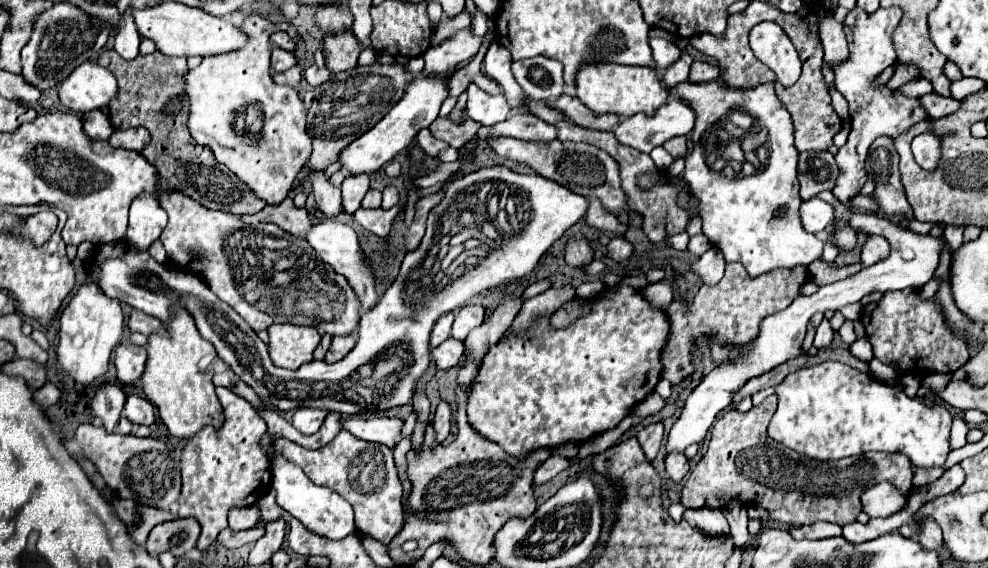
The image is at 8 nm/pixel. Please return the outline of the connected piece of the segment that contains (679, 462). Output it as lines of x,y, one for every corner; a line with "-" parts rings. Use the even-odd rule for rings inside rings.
669,453
665,457
665,473
673,483
681,483
687,471
689,471
689,461
683,453

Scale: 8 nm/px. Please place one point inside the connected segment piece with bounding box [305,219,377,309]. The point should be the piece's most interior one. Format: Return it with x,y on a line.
337,244

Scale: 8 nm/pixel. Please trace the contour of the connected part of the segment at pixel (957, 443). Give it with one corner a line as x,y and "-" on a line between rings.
957,417
957,419
953,421
953,427
951,427
951,449
965,445
965,435
967,435
967,431
969,431
967,423

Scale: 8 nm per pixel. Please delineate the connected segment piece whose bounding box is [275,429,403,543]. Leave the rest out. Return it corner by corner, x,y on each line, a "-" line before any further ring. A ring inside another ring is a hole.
341,429
341,433
329,445
315,451
305,449
285,437
275,439
275,449
281,451
289,463
301,467
315,485
329,487
345,497
355,511
355,527
361,535
369,535
383,543
389,543
397,535
403,525
403,487
399,483
391,451
385,445
361,441
351,437
347,429

